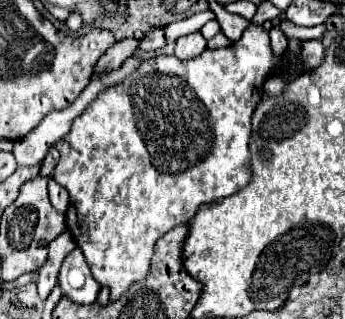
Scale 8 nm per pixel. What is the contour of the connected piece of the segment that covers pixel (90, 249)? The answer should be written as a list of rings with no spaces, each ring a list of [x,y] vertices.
[[[249,25],[247,31],[243,33],[243,37],[235,43],[231,43],[225,49],[205,49],[201,55],[193,57],[193,59],[177,59],[177,57],[169,57],[169,55],[157,55],[151,57],[147,61],[141,63],[141,67],[137,69],[137,73],[133,73],[131,77],[127,77],[123,83],[103,91],[87,109],[83,115],[79,115],[73,121],[71,131],[55,145],[59,151],[59,163],[53,171],[53,179],[65,187],[71,195],[71,203],[67,209],[67,229],[71,231],[77,247],[83,251],[85,261],[95,277],[95,281],[99,281],[99,285],[107,285],[111,289],[111,299],[119,299],[133,283],[141,281],[147,277],[149,273],[149,265],[151,265],[151,255],[153,255],[153,245],[159,237],[163,237],[167,231],[171,231],[177,225],[183,225],[187,221],[191,221],[191,217],[195,215],[195,209],[203,203],[211,203],[217,199],[225,199],[233,193],[237,193],[239,189],[243,189],[249,179],[251,179],[251,167],[249,165],[249,137],[251,137],[251,115],[257,107],[257,103],[263,97],[263,81],[273,73],[281,69],[281,61],[273,57],[271,45],[269,45],[269,35],[257,27],[257,25]]]

